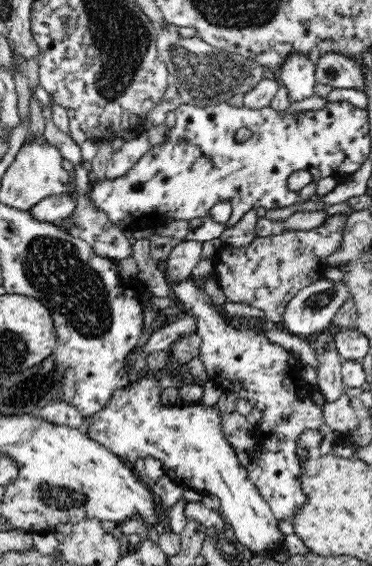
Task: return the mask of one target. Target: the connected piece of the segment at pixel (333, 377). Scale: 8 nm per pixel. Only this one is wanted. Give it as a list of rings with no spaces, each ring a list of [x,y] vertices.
[[[316,334],[313,336],[315,353],[319,363],[317,368],[316,390],[326,403],[336,402],[344,396],[345,386],[341,377],[342,358],[336,353],[335,341],[330,334]]]

